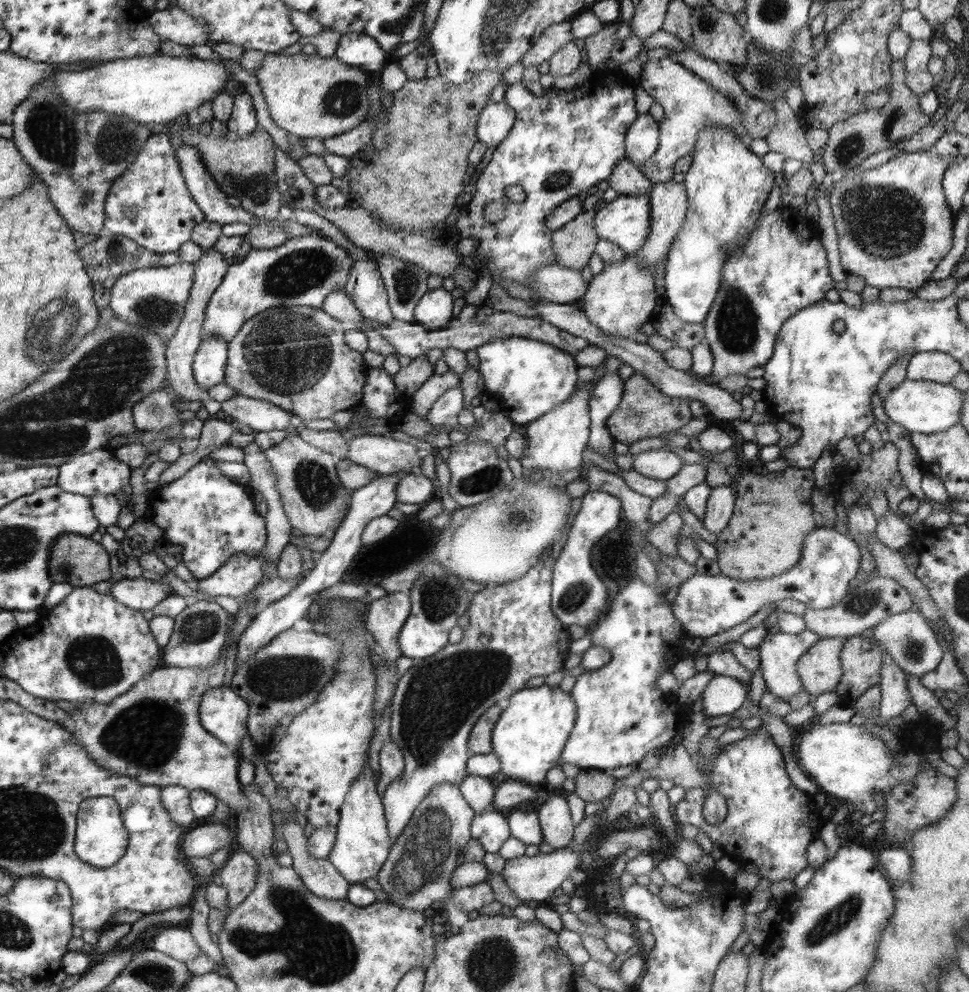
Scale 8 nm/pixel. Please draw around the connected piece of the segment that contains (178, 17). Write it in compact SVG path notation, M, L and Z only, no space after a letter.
M178 6L150 13L149 23L163 40L170 40L186 47L206 44L209 40L206 25L201 18L194 18Z

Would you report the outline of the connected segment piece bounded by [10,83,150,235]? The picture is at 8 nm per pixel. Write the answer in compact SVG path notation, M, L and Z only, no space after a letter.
M36 83L27 99L14 109L10 122L13 142L46 185L49 199L69 226L85 235L98 235L105 232L105 203L109 196L108 191L114 181L137 160L144 143L150 139L150 125L106 111L79 113L74 107L67 105L54 88L54 83Z

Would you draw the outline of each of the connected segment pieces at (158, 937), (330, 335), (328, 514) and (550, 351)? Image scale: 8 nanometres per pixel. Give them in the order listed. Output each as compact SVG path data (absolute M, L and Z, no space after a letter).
M168 925L158 932L153 937L152 948L182 963L196 959L200 953L198 944L189 929L179 925Z
M274 307L245 322L241 332L227 344L224 382L237 396L273 403L302 421L331 419L339 411L352 411L362 399L368 366L360 352L346 344L347 325L321 308Z
M298 433L289 434L280 444L264 448L262 452L271 462L270 468L276 476L274 484L278 488L290 524L302 530L306 536L333 538L336 533L333 528L345 520L350 505L347 498L352 496L342 486L341 478L338 478L337 464L340 459L329 451L306 442Z
M506 336L496 338L492 342L486 342L476 348L478 353L478 371L484 380L485 392L498 395L504 401L503 413L516 425L528 424L550 413L558 407L562 407L578 386L578 364L574 362L574 355L558 350L550 344L544 344L540 340L532 338L520 338L520 336Z

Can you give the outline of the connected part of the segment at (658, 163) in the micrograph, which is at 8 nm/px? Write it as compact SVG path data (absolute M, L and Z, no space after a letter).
M668 57L656 61L645 58L645 65L641 70L640 86L652 96L653 100L664 108L664 119L659 122L660 142L655 153L639 169L652 183L672 181L674 165L686 155L693 153L698 132L707 126L721 126L731 128L736 137L749 147L752 138L746 134L741 123L739 108L719 90L716 90L709 82L702 80L697 74L688 70L682 64Z

